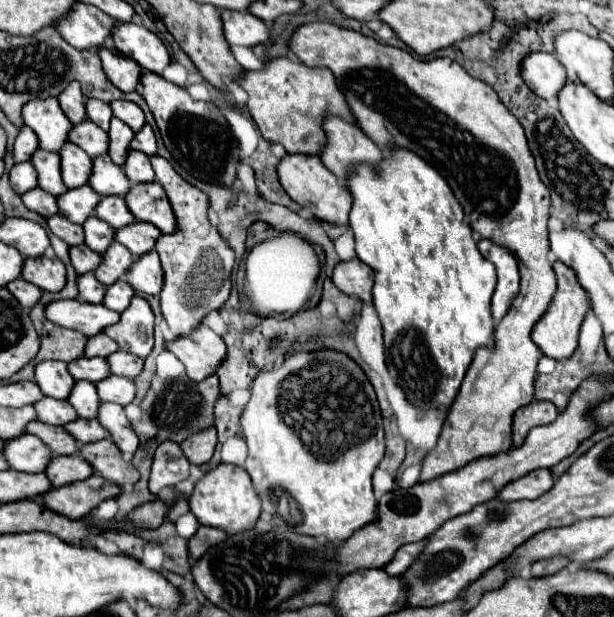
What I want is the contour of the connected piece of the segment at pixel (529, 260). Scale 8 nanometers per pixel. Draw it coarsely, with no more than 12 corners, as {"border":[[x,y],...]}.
{"border":[[331,22],[289,50],[355,124],[445,176],[521,288],[419,482],[513,450],[555,294],[549,190],[519,120],[455,60]]}

